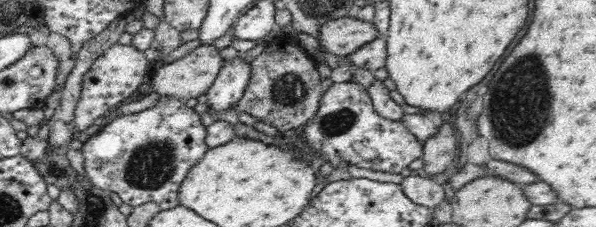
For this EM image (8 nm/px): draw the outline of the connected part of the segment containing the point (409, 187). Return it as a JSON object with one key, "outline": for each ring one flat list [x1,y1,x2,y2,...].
{"outline":[[411,175,403,179,401,183,402,193,414,204,435,208,442,203,444,189,436,180]]}

